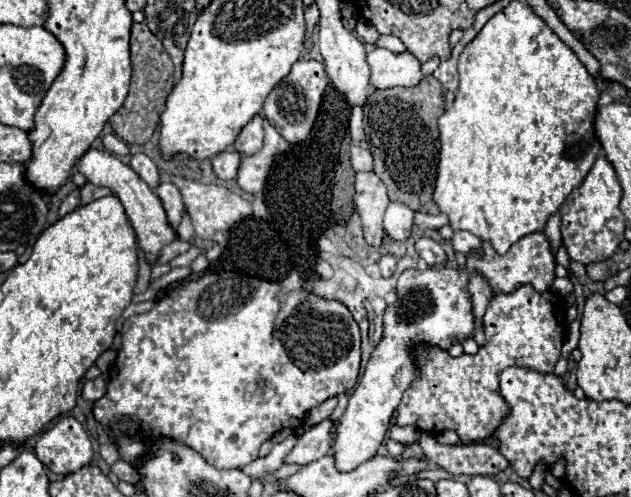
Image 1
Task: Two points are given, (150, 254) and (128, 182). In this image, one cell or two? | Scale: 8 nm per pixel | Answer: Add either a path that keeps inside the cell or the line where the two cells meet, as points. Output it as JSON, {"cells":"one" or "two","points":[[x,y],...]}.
{"cells":"one","points":[[143,240],[154,219],[138,192]]}

